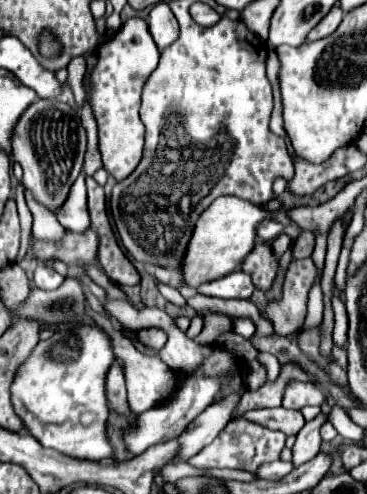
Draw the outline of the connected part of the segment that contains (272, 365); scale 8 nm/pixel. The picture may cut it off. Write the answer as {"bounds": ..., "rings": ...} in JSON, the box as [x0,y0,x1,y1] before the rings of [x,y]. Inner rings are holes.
{"bounds":[257,354,281,380],"rings":[[[257,354],[257,358],[259,360],[265,360],[265,364],[267,364],[267,368],[269,368],[269,380],[275,380],[277,378],[277,374],[279,374],[279,368],[281,368],[281,364],[279,364],[279,360],[275,358],[275,356],[271,356],[271,354]]]}

